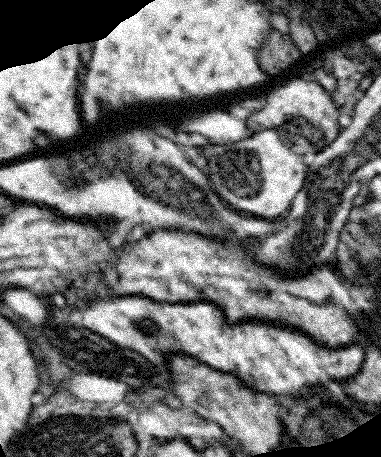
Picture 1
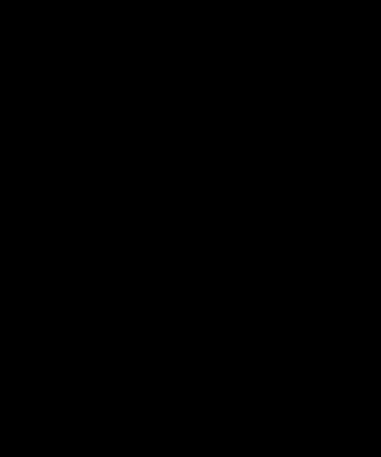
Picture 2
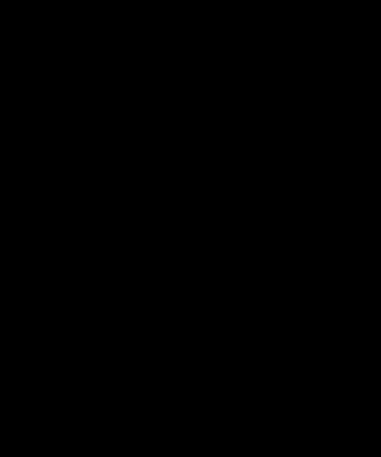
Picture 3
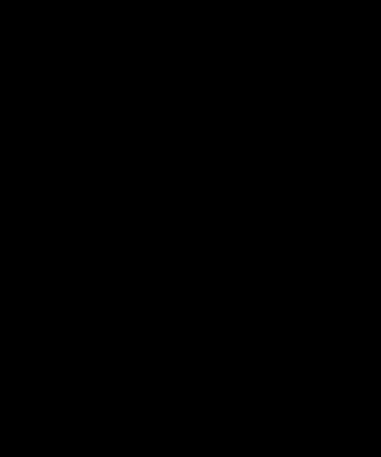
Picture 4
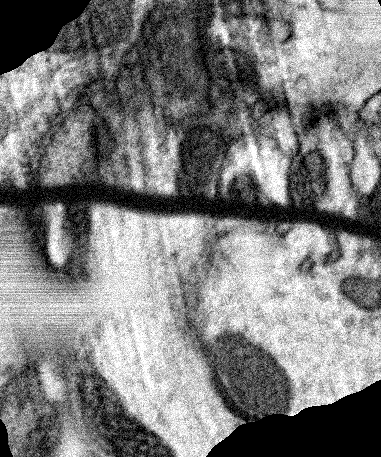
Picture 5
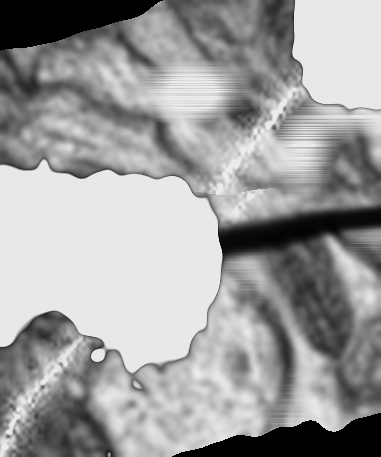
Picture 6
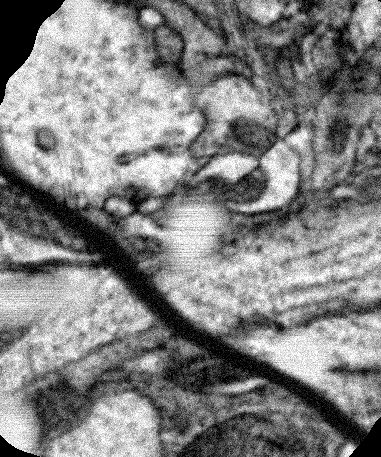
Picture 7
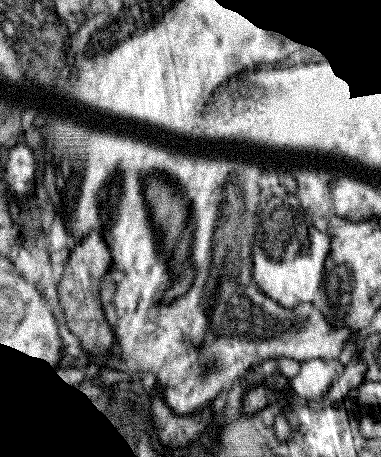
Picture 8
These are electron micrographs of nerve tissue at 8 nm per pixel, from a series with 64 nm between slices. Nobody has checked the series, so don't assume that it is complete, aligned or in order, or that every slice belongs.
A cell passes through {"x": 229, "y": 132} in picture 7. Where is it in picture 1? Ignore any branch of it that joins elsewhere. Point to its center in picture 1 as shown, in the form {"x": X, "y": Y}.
{"x": 300, "y": 111}

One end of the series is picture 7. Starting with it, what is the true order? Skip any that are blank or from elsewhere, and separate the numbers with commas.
7, 6, 1, 8, 5

